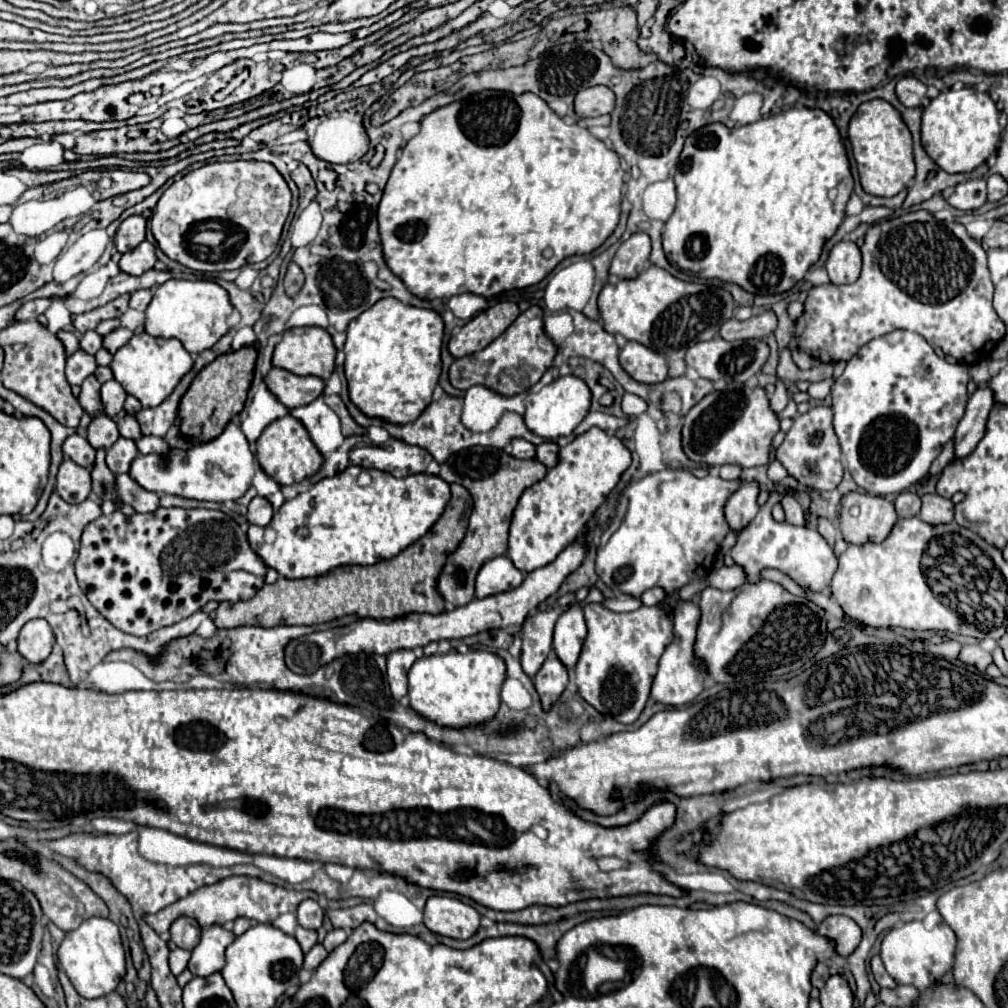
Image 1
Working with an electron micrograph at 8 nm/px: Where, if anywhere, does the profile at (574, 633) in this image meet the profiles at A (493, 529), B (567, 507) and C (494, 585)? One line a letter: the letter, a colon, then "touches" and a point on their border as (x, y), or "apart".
A: apart
B: apart
C: apart

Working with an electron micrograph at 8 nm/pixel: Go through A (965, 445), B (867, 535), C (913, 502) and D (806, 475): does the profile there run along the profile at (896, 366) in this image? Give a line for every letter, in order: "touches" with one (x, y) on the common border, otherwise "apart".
A: touches (960, 418)
B: touches (875, 494)
C: touches (903, 491)
D: touches (837, 438)

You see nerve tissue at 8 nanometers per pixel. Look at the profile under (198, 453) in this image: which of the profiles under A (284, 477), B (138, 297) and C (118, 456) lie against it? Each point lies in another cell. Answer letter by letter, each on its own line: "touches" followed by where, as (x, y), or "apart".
A: touches (255, 457)
B: apart
C: touches (131, 464)

